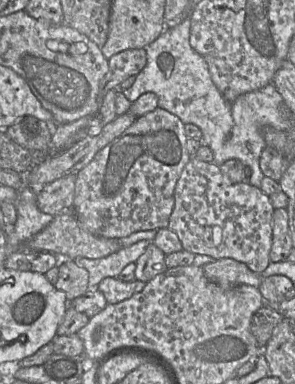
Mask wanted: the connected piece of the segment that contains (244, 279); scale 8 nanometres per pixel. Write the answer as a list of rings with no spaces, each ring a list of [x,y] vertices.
[[[232,258],[215,259],[202,266],[205,276],[222,288],[232,288],[245,284],[259,287],[263,277],[255,273],[243,262]]]

